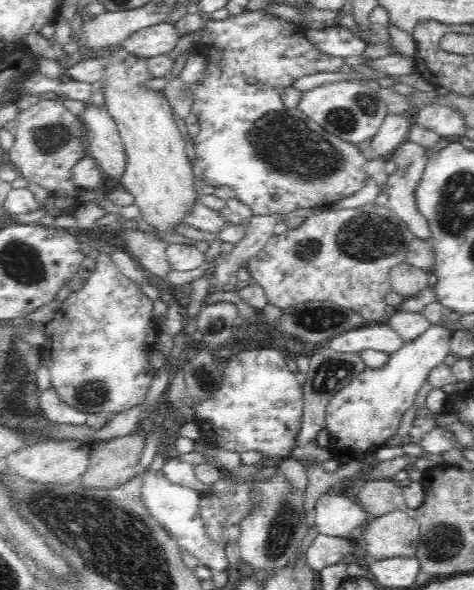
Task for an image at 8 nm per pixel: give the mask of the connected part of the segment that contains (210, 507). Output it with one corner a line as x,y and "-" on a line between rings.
224,473
200,494
199,511
207,537
211,541
218,543
221,547
224,547
227,541
233,543
238,541
239,525
241,525
243,517
247,517
247,513
251,513
251,509
253,509
251,493
253,493
253,481
237,482
233,476

